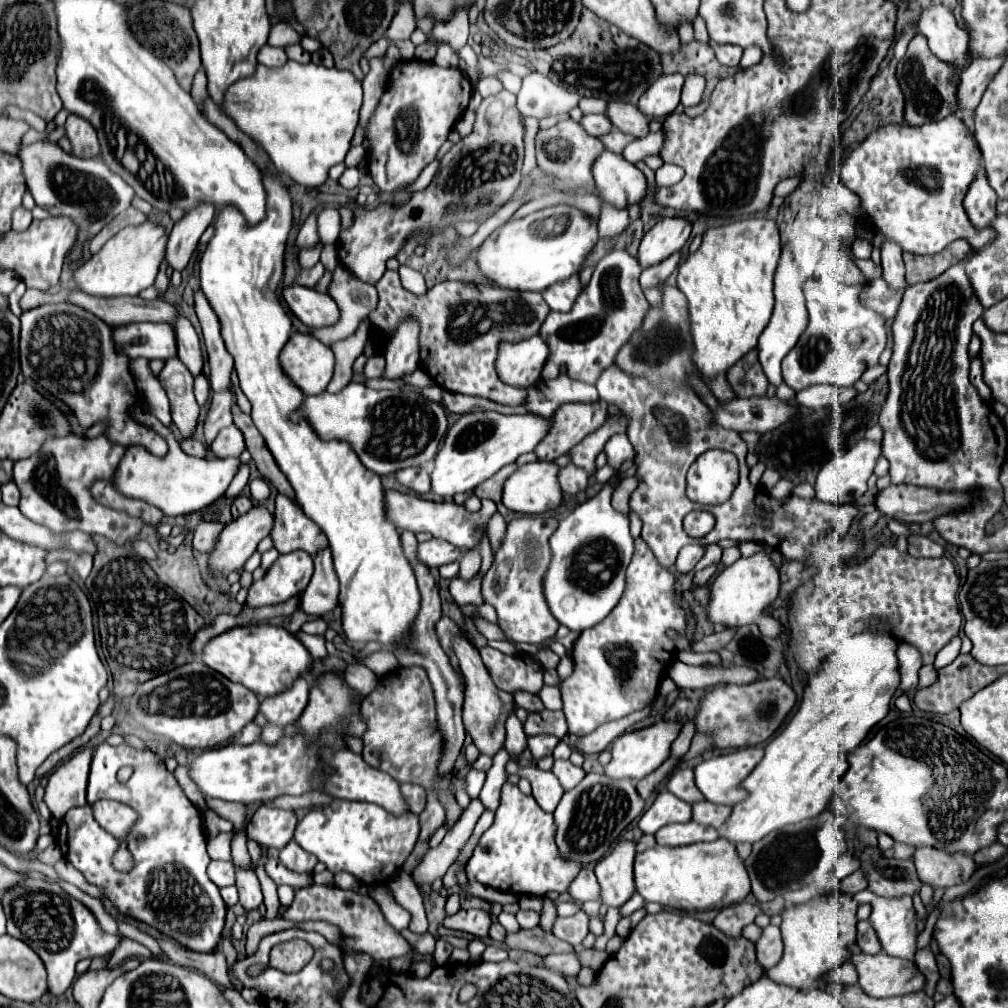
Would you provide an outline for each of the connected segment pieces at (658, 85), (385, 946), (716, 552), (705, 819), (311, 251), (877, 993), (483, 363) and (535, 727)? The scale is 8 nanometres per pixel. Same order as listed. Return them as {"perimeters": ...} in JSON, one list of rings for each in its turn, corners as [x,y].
{"perimeters":[[[[681,74],[659,76],[649,86],[649,90],[639,98],[637,108],[641,110],[641,114],[647,116],[649,120],[669,116],[679,104],[679,94],[681,94],[681,88],[683,88],[683,80],[685,78]]],[[[311,884],[307,888],[301,888],[295,892],[293,904],[283,912],[283,918],[291,922],[295,928],[299,928],[303,922],[309,920],[323,920],[341,930],[341,942],[337,944],[343,954],[349,952],[365,952],[373,960],[391,960],[397,956],[405,956],[411,952],[409,944],[401,934],[397,934],[383,918],[383,912],[379,910],[377,902],[369,896],[361,896],[351,890],[341,890],[337,886],[323,886],[323,884]]],[[[711,544],[711,546],[705,548],[705,554],[703,554],[703,558],[697,562],[695,570],[703,570],[705,566],[709,566],[709,564],[717,564],[719,560],[721,560],[721,548],[719,548],[717,544]]],[[[707,800],[695,802],[691,808],[693,808],[693,820],[695,820],[695,822],[713,826],[713,828],[717,828],[717,830],[723,828],[727,816],[731,814],[731,806],[717,806],[717,804],[711,804],[711,802],[707,802]]],[[[317,242],[313,248],[305,248],[299,252],[299,264],[301,268],[313,268],[323,252],[323,242]]],[[[855,954],[851,962],[857,968],[859,984],[867,996],[891,998],[921,992],[927,986],[927,978],[917,970],[915,962],[905,958],[893,958],[887,954]]],[[[387,270],[375,288],[379,304],[377,310],[371,312],[371,324],[375,334],[381,338],[381,346],[385,346],[387,336],[395,330],[399,320],[413,314],[421,324],[419,364],[435,380],[435,384],[449,392],[483,396],[509,406],[523,406],[527,402],[525,388],[515,388],[499,380],[495,360],[501,342],[521,342],[539,334],[539,328],[549,314],[541,294],[505,290],[495,284],[447,280],[435,284],[423,296],[415,296],[399,284],[399,274],[393,270]]],[[[543,708],[541,712],[527,714],[527,720],[523,722],[523,730],[525,730],[527,736],[553,734],[561,740],[567,734],[567,720],[565,720],[561,710]]]]}

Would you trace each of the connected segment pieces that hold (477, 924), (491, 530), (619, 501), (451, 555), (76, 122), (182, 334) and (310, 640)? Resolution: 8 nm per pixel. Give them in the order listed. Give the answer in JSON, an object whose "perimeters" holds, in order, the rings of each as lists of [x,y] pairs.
{"perimeters":[[[[461,908],[457,914],[443,920],[445,928],[469,932],[469,934],[479,936],[479,938],[487,936],[489,924],[491,924],[491,918],[489,918],[487,912],[483,912],[483,910],[465,910],[465,908]]],[[[499,512],[491,518],[489,522],[489,528],[487,528],[487,536],[489,536],[489,542],[491,542],[491,548],[493,548],[493,554],[497,552],[497,548],[501,546],[501,540],[504,539],[506,533],[507,523]]],[[[627,478],[619,484],[619,488],[613,492],[613,508],[623,512],[623,514],[629,514],[629,506],[627,506],[627,496],[631,494],[631,486],[627,484]]],[[[431,538],[417,546],[417,558],[427,568],[439,568],[443,564],[457,560],[459,556],[461,556],[459,548],[455,548],[453,544],[449,544],[445,540],[437,540],[437,538]]],[[[69,114],[65,122],[67,138],[71,140],[73,154],[79,158],[97,158],[99,156],[99,140],[95,128],[81,116]]],[[[177,314],[175,320],[171,322],[173,330],[175,330],[175,338],[177,338],[177,356],[179,360],[189,368],[189,372],[193,376],[197,376],[203,368],[203,356],[201,356],[201,346],[199,346],[199,336],[193,328],[193,324]]],[[[299,632],[299,634],[297,634],[297,638],[301,638],[301,640],[303,640],[303,644],[309,648],[309,654],[311,654],[313,658],[317,658],[317,660],[327,658],[325,638],[321,638],[321,636],[309,636],[309,634],[303,634],[303,632]]]]}

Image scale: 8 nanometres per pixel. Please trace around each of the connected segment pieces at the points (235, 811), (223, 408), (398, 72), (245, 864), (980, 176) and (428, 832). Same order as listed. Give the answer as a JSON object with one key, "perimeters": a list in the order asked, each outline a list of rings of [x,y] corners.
{"perimeters":[[[[207,800],[207,804],[223,818],[231,820],[235,824],[235,830],[241,830],[243,820],[245,820],[245,806],[235,804],[235,802],[221,802],[221,800]]],[[[231,392],[213,394],[213,398],[211,398],[211,408],[209,408],[207,418],[205,418],[205,424],[203,424],[205,446],[209,446],[209,442],[217,436],[217,432],[219,432],[221,428],[233,424],[233,418],[231,418],[231,404],[233,404]]],[[[403,60],[393,68],[387,90],[367,128],[373,144],[367,164],[381,192],[403,192],[419,178],[421,170],[435,160],[457,118],[465,112],[471,92],[467,76],[457,68],[441,68],[435,62],[421,60]]],[[[239,832],[237,838],[233,840],[233,864],[235,864],[235,866],[241,866],[241,868],[253,870],[255,864],[253,864],[253,860],[251,860],[249,852],[247,852],[247,844],[245,844],[245,842],[247,842],[247,836],[245,836],[243,832]]],[[[977,172],[973,184],[969,186],[969,192],[965,196],[963,208],[969,216],[969,220],[977,226],[977,228],[985,228],[993,218],[995,218],[995,204],[997,204],[997,194],[993,192],[993,188],[987,182],[985,172]]],[[[427,790],[427,806],[419,816],[421,820],[421,834],[419,840],[421,842],[429,842],[431,836],[443,826],[445,822],[445,808],[439,800],[439,792],[437,790]]]]}

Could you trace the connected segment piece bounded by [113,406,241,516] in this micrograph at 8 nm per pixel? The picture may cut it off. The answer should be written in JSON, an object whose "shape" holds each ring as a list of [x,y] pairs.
{"shape":[[[139,406],[131,412],[133,420],[139,420],[141,424],[155,428],[155,432],[168,435],[169,452],[165,458],[157,458],[151,452],[147,452],[141,446],[129,446],[117,472],[115,472],[115,488],[127,496],[127,498],[139,498],[145,500],[157,508],[161,508],[167,516],[185,516],[197,510],[203,510],[211,506],[215,500],[223,496],[223,492],[229,488],[233,476],[237,474],[241,460],[239,458],[193,458],[187,456],[174,434],[165,427],[145,406]]]}

